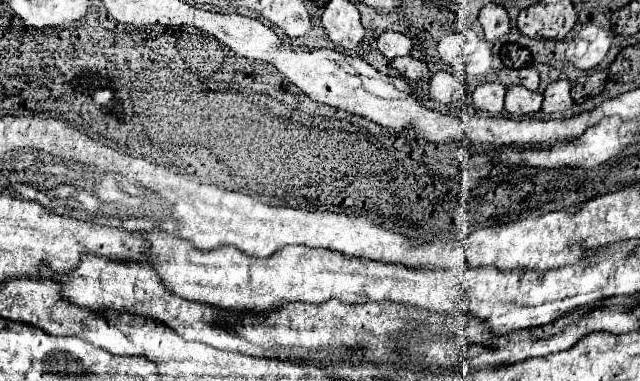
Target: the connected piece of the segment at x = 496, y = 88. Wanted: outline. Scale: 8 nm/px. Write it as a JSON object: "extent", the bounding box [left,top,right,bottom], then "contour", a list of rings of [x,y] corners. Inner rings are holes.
{"extent":[472,83,506,115],"contour":[[[484,83],[474,89],[472,99],[480,111],[498,115],[504,109],[504,93],[506,93],[506,87],[502,83]]]}

